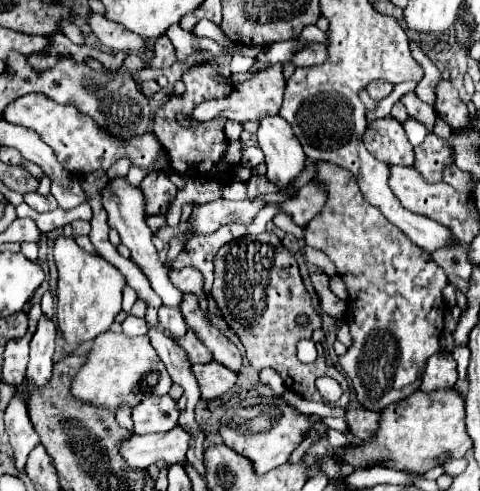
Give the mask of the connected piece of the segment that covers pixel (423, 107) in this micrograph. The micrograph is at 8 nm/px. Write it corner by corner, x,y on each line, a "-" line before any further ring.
411,91
411,93
405,93
405,95
401,97
401,103
405,105
405,109
407,109
407,113
409,113
411,117
419,119
429,131
433,129
433,125
435,125
435,109
433,109
431,105
419,101
419,97
417,97
413,91

